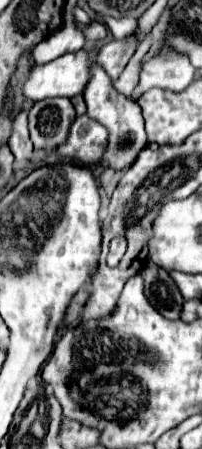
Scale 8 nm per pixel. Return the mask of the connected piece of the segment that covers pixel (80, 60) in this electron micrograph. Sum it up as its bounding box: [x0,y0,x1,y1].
[24,49,92,101]

